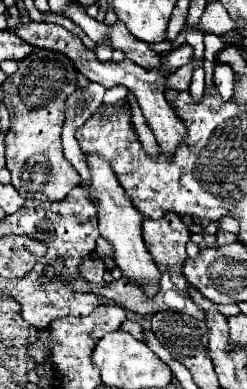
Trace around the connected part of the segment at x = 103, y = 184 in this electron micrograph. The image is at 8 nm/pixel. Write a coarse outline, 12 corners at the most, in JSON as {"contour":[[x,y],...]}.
{"contour":[[86,154],[98,230],[122,276],[148,296],[160,270],[142,214],[108,162]]}

